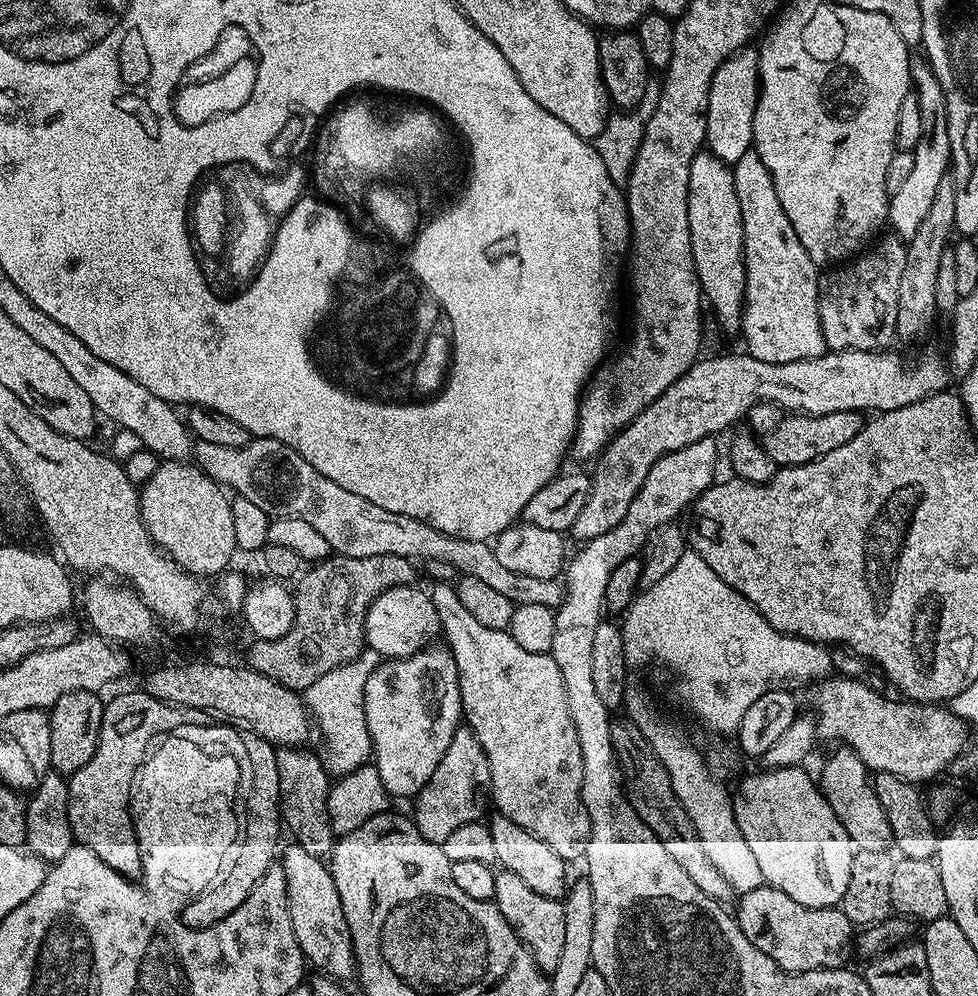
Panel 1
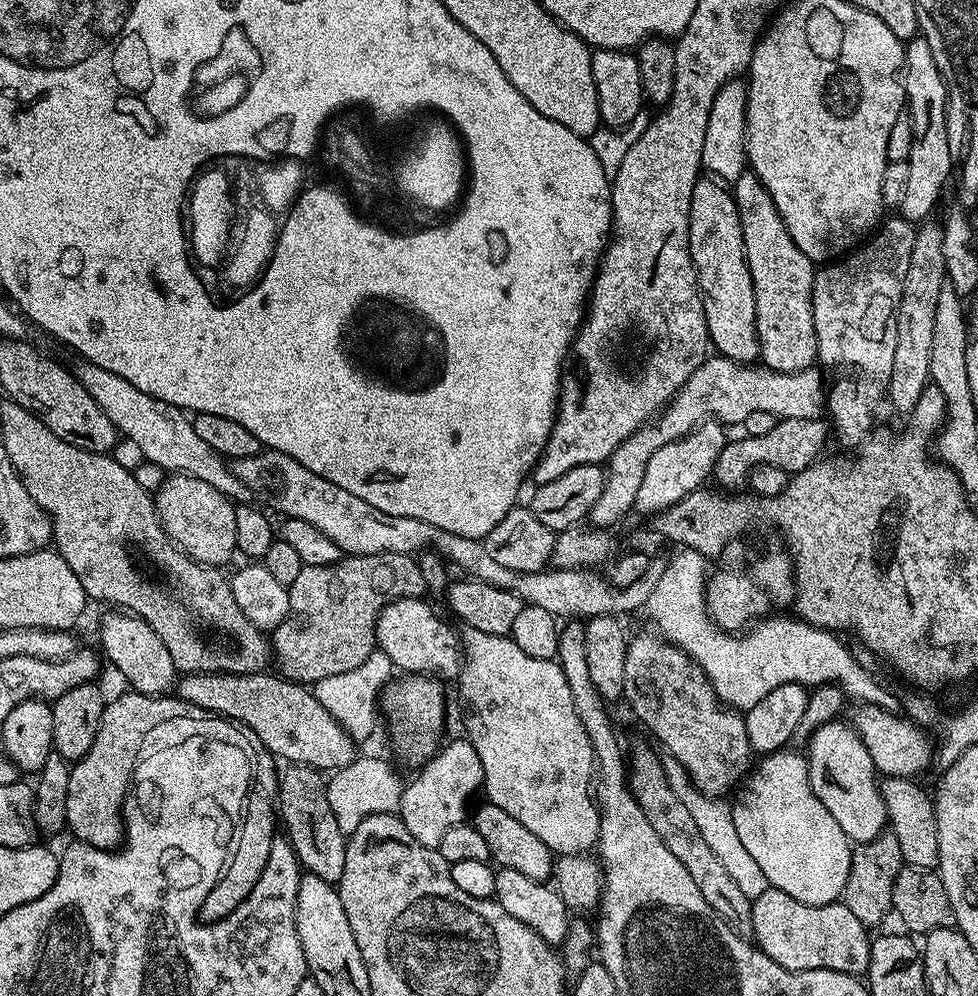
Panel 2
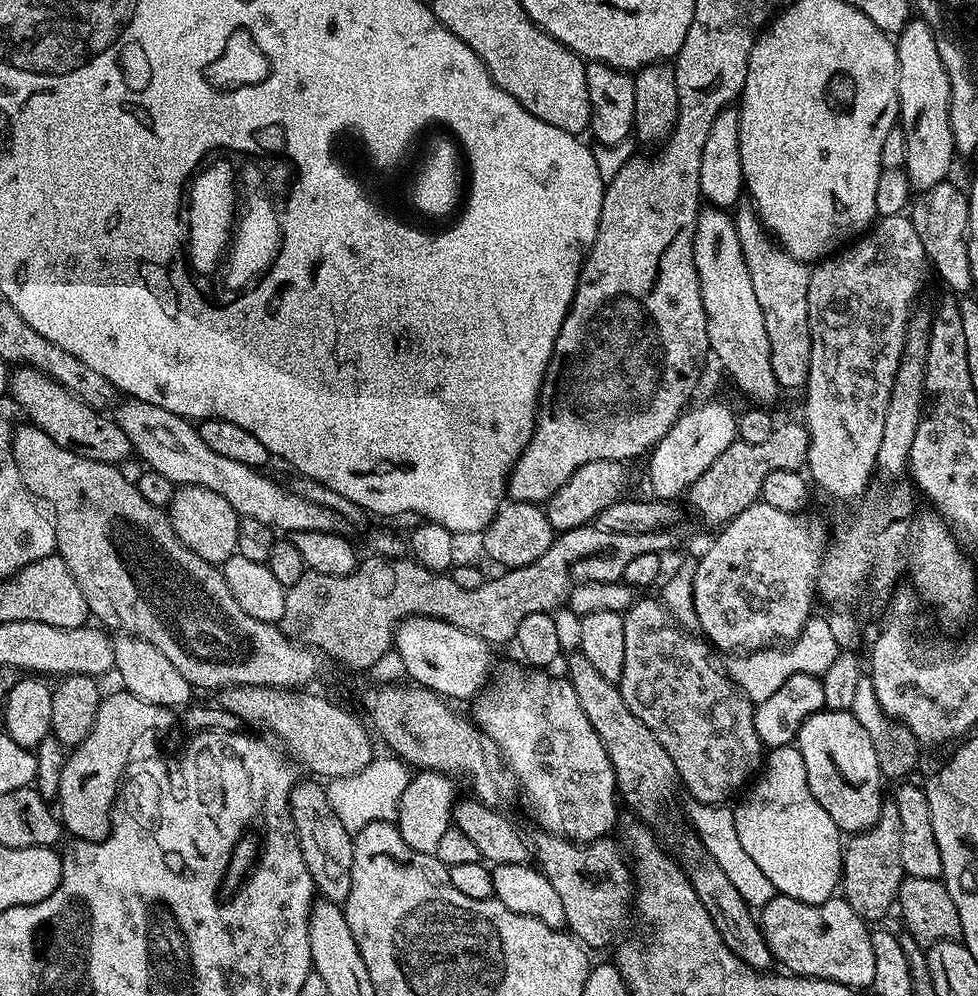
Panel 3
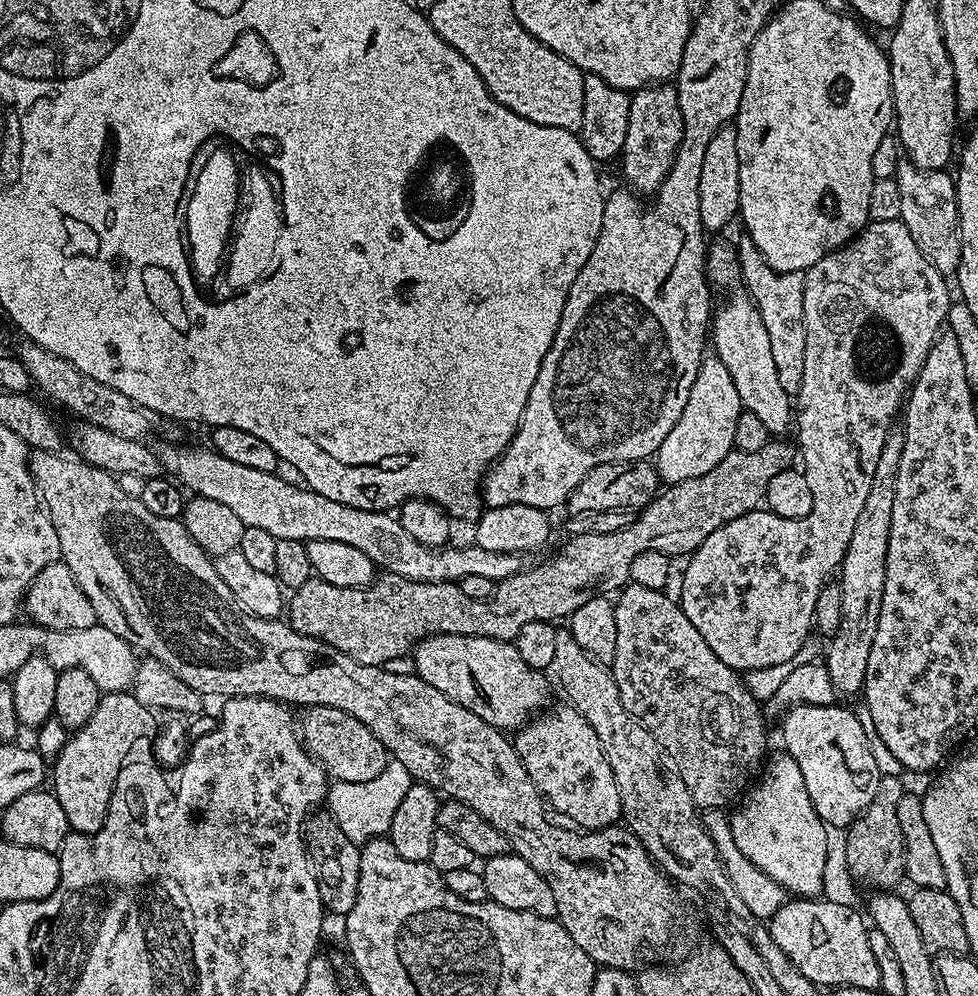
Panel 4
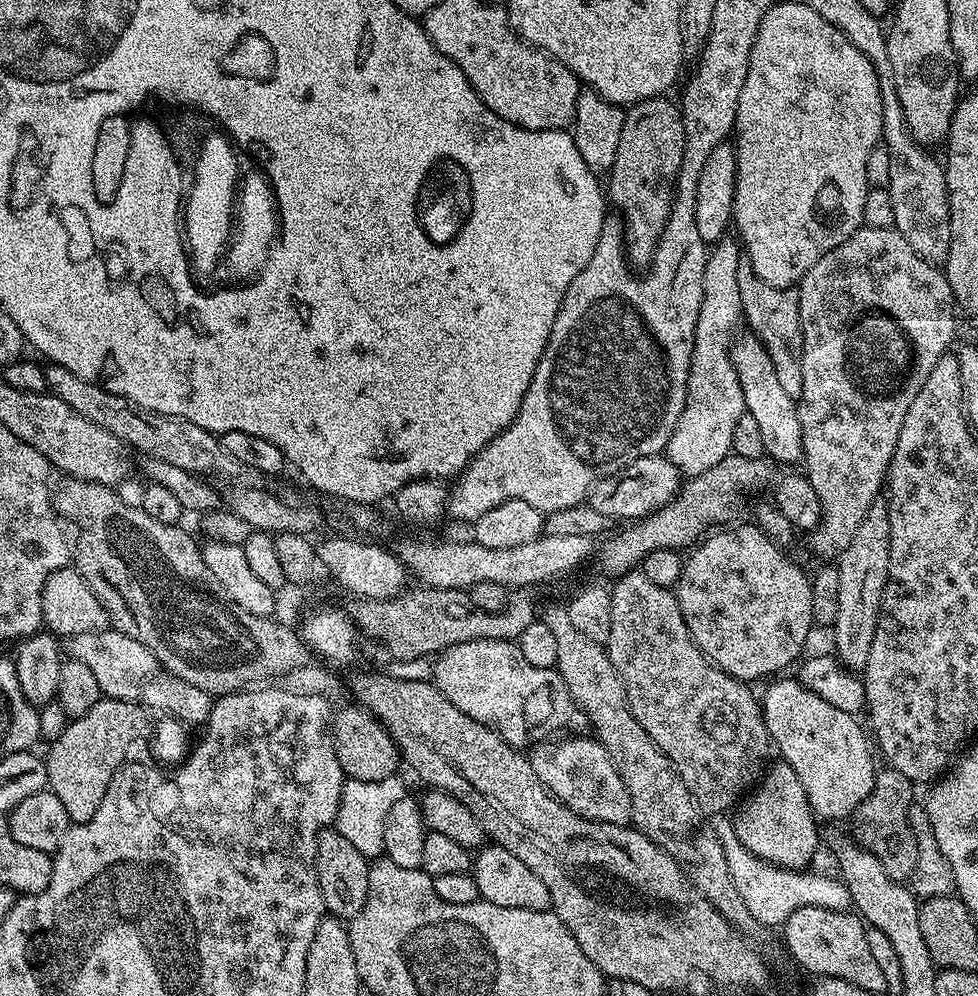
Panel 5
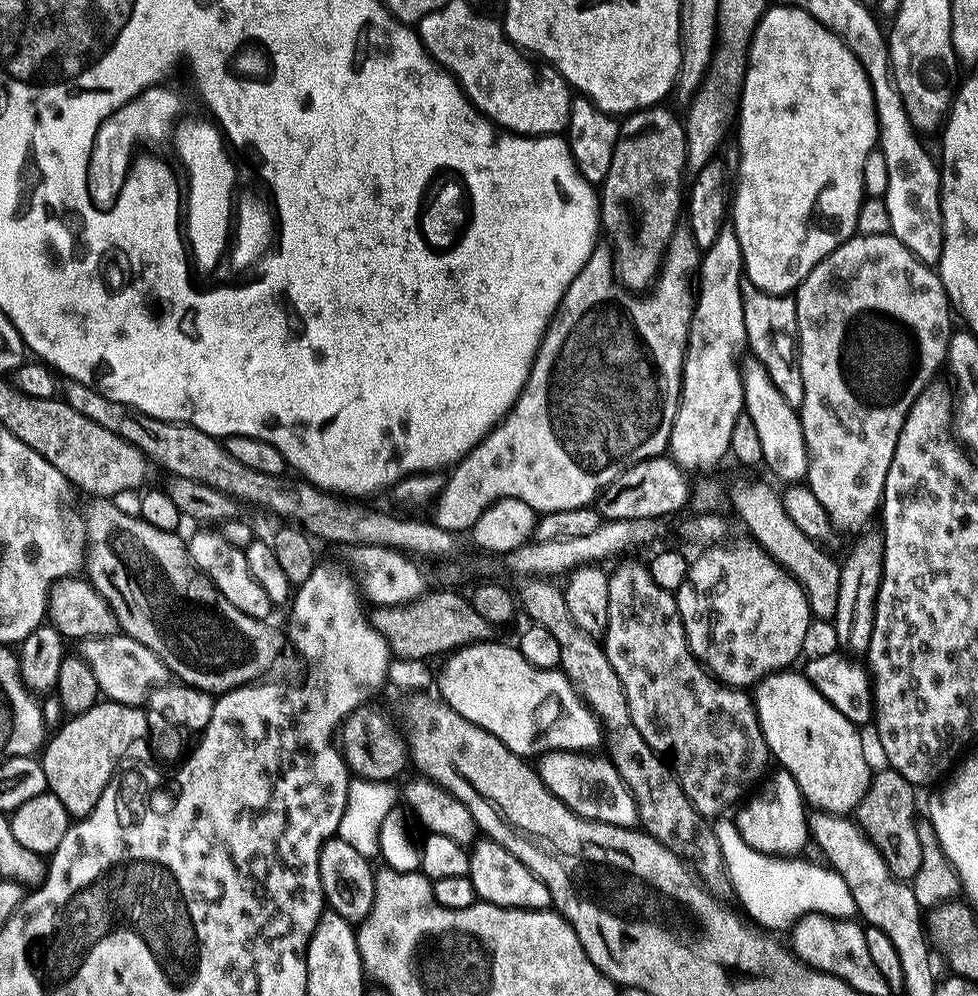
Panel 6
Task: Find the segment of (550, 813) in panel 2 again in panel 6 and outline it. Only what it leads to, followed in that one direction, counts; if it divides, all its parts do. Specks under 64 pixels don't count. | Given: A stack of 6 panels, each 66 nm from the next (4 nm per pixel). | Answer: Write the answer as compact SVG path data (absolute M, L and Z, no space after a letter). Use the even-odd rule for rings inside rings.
M546 752L538 760L538 771L542 782L553 794L562 801L574 814L578 814L587 820L597 820L610 826L619 828L636 828L640 823L638 806L626 786L626 782L618 774L616 767L612 765L611 759L604 760L600 754L589 754L586 752Z

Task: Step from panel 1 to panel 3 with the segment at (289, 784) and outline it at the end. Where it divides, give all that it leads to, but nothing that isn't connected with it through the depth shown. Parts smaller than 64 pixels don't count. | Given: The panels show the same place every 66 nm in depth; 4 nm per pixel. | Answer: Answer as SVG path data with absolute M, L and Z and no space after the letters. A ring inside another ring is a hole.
M307 779L297 782L290 794L290 810L298 846L302 850L306 870L310 870L313 889L330 903L343 905L345 898L350 894L350 870L354 866L354 836L346 830L346 826L342 826L338 814L334 814L327 787L319 779Z

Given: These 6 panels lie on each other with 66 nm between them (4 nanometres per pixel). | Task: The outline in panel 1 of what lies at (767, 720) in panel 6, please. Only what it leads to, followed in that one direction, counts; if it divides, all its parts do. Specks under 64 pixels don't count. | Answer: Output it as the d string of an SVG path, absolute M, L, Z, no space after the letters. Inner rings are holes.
M843 746L829 758L818 772L818 783L834 810L838 822L846 826L846 834L850 834L852 844L861 852L883 852L893 843L892 827L878 802L878 794L870 770L850 748Z

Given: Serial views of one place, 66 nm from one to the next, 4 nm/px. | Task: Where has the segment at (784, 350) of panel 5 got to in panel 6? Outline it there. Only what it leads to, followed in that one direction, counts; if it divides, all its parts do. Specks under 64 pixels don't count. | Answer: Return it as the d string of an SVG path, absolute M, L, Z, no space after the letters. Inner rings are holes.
M744 282L742 290L742 314L746 322L747 351L766 366L766 374L770 374L770 382L778 386L782 398L790 402L790 406L799 409L802 402L802 374L798 359L798 341L796 339L796 302L791 295L775 296L769 292L758 290L758 286Z

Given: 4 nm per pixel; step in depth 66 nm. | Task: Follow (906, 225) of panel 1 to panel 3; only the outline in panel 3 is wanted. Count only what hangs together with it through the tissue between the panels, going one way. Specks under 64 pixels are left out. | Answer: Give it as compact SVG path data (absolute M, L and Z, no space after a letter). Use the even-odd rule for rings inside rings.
M909 19L894 43L898 54L898 126L906 138L903 169L913 189L922 193L949 179L952 159L958 156L950 130L950 78L946 66L942 66L942 54L938 54L932 28L924 19Z

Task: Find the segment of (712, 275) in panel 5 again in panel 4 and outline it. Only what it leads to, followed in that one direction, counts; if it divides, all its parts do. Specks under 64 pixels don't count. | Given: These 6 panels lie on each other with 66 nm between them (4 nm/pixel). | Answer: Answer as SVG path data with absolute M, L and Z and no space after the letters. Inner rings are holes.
M714 354L705 355L698 378L690 390L690 398L686 398L686 410L682 410L682 418L674 422L674 430L666 434L662 446L658 446L656 451L654 463L661 481L665 485L677 484L686 478L698 478L706 474L706 470L714 470L714 466L718 466L718 462L722 462L722 458L733 451L734 425L738 422L741 410L738 390L734 390L730 370L726 370L726 366L722 366Z

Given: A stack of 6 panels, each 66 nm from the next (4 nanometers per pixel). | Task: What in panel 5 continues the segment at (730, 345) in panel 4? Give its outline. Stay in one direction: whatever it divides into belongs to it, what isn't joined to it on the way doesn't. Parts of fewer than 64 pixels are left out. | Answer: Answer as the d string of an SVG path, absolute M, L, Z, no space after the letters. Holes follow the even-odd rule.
M751 334L737 335L733 339L728 353L732 359L734 370L738 374L738 382L742 386L742 398L750 418L755 418L762 433L762 446L767 459L780 464L801 463L804 447L802 446L802 426L798 422L797 401L782 390L778 377L774 375L774 364L757 336Z

